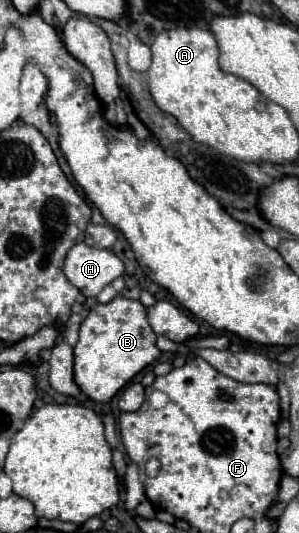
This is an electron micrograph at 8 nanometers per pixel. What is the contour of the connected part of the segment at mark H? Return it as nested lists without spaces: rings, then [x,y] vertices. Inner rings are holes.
[[[84,242],[76,244],[64,260],[66,278],[86,298],[96,298],[100,290],[108,286],[114,278],[122,276],[122,272],[124,262],[112,250],[92,248]]]

